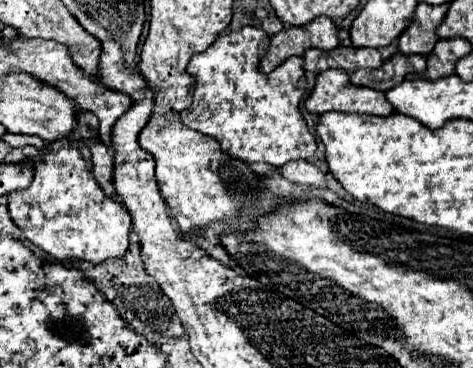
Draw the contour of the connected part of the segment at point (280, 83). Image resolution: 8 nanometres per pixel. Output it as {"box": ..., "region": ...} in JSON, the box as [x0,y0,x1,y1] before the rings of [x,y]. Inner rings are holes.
{"box":[180,28,316,166],"region":[[[240,28],[224,32],[206,52],[192,56],[186,72],[196,76],[194,102],[180,116],[188,128],[218,140],[232,158],[284,166],[290,160],[314,156],[316,138],[310,134],[298,108],[306,84],[302,58],[290,58],[270,74],[262,74],[258,64],[266,48],[266,32],[260,28]]]}

